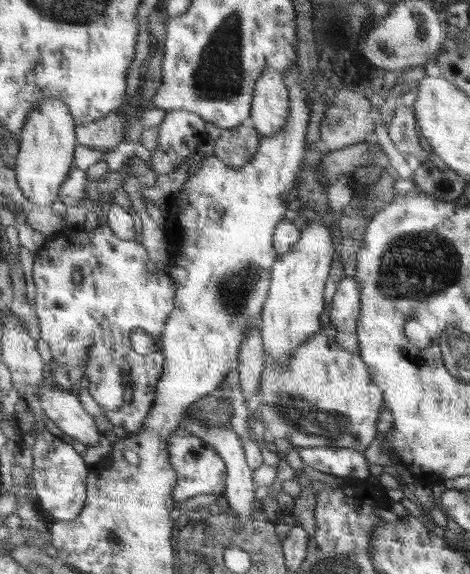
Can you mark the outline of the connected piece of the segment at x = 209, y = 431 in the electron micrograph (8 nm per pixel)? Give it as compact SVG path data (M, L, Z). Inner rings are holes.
M189 409L186 410L186 415L182 417L182 421L180 421L180 425L178 425L179 431L200 437L216 450L219 457L223 459L226 465L227 477L223 495L227 498L228 507L232 509L236 515L240 516L240 521L242 521L242 523L252 521L252 511L260 504L255 498L258 483L254 477L253 469L247 466L241 438L237 436L237 433L229 424L222 427L203 428L195 418L191 419L191 416L189 416L190 414Z

